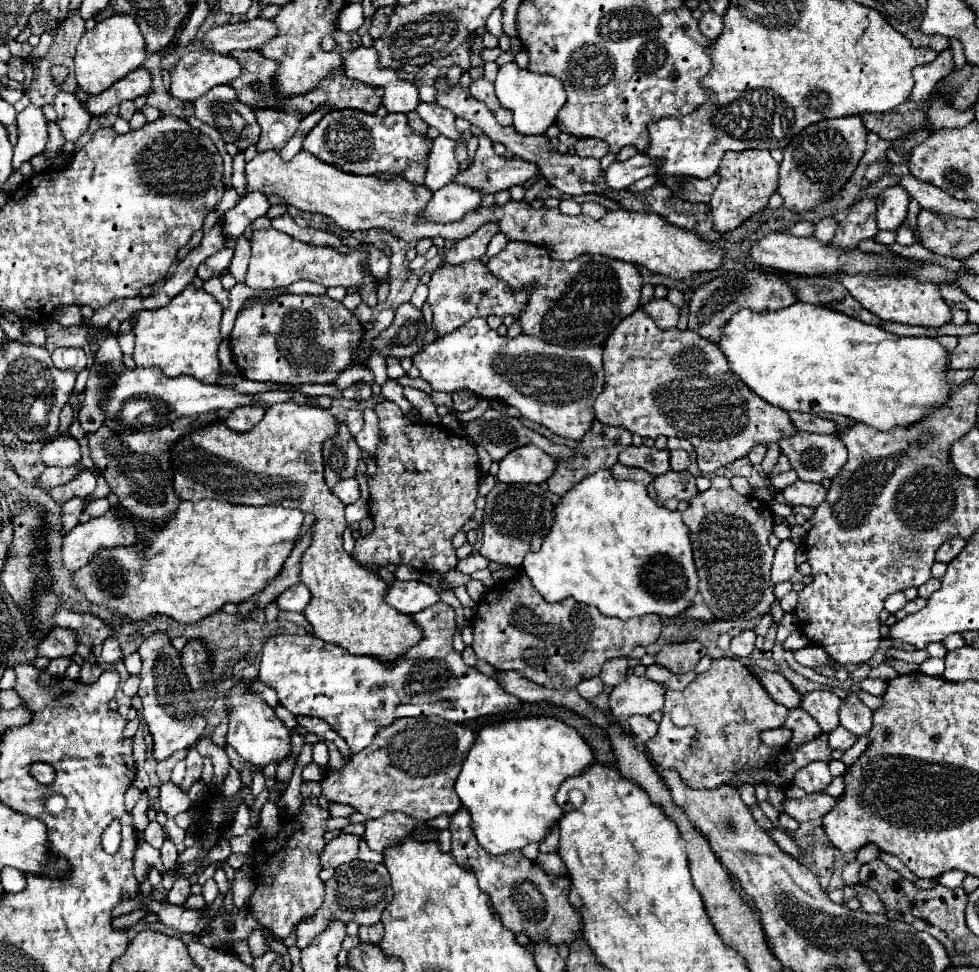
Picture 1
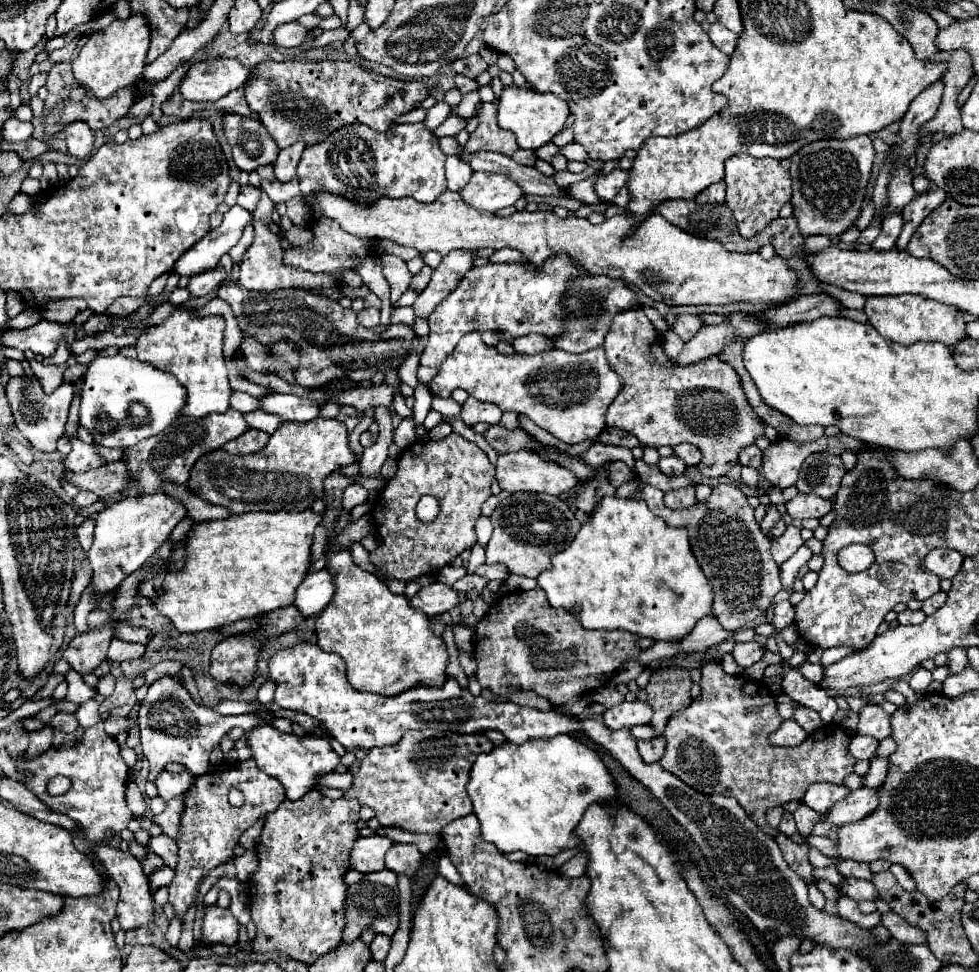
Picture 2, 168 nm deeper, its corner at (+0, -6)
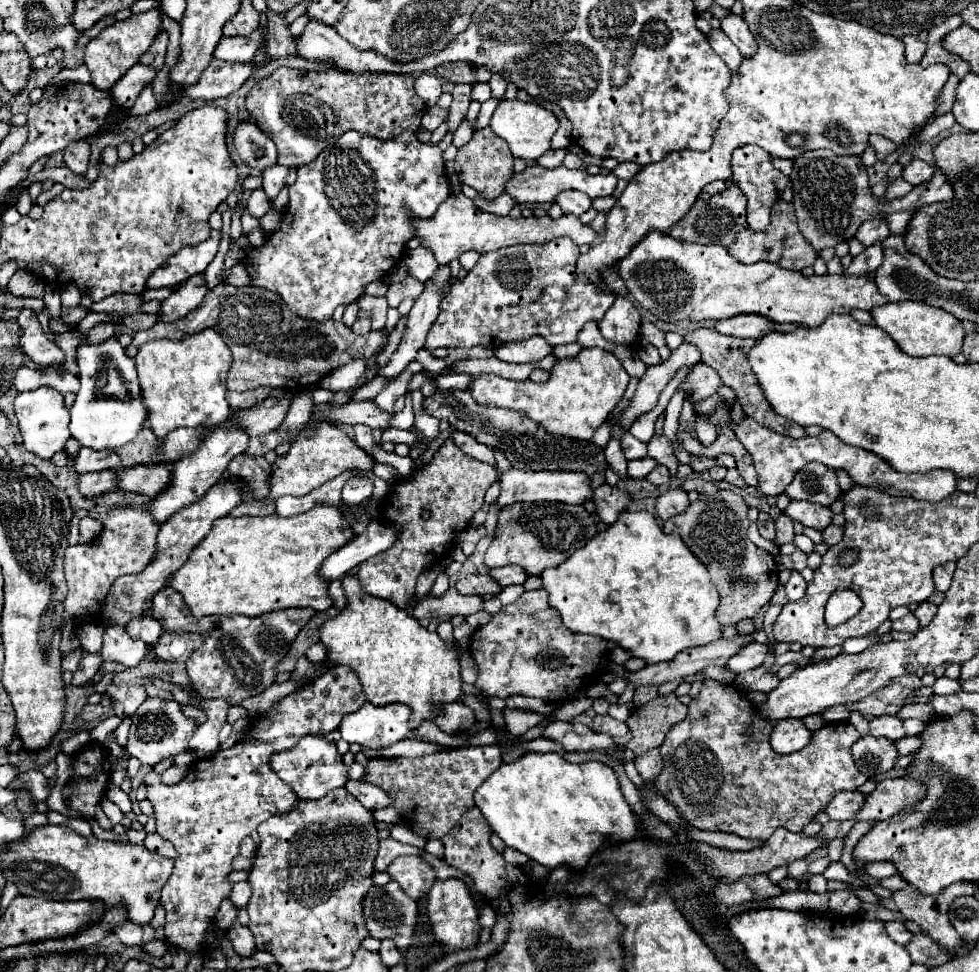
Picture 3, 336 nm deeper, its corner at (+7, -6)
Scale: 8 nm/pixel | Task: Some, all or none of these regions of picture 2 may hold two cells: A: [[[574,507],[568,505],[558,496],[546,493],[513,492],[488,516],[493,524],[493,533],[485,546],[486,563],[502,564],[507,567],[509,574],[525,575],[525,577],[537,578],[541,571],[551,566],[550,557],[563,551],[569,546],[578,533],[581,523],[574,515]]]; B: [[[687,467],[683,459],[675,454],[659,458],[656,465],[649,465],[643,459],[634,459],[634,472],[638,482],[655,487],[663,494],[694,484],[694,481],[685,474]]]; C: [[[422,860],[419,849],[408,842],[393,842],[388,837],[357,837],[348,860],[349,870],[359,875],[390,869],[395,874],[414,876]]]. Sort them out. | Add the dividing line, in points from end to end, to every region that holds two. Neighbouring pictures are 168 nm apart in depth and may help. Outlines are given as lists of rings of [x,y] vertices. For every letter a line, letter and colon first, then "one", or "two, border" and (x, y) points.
A: one
B: two, border (657, 464), (657, 467), (667, 475), (680, 476), (686, 474)
C: two, border (394, 842), (383, 857), (386, 867)

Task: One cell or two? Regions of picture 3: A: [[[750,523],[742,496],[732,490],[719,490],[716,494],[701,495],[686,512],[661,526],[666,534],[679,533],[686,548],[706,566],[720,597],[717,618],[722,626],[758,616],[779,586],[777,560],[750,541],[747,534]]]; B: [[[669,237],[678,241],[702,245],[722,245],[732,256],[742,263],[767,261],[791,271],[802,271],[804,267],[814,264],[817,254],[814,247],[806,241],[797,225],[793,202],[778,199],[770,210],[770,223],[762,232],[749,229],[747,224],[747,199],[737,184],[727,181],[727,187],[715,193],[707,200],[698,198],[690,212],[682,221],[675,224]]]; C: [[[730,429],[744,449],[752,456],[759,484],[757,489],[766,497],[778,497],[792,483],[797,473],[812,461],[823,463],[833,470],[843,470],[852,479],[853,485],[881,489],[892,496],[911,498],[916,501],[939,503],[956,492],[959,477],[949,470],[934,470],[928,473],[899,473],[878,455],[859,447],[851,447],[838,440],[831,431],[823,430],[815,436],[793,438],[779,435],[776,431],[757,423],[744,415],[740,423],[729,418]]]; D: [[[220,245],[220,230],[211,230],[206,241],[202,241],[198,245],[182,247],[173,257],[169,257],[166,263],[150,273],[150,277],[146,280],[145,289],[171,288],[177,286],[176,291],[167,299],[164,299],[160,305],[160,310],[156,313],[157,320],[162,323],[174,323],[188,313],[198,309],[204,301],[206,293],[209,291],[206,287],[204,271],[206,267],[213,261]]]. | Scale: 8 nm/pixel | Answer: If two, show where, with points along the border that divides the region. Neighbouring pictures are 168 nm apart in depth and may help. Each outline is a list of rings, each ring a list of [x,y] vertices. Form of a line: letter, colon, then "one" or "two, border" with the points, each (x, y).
A: one
B: one
C: one
D: two, border (203, 274), (194, 274), (177, 286)

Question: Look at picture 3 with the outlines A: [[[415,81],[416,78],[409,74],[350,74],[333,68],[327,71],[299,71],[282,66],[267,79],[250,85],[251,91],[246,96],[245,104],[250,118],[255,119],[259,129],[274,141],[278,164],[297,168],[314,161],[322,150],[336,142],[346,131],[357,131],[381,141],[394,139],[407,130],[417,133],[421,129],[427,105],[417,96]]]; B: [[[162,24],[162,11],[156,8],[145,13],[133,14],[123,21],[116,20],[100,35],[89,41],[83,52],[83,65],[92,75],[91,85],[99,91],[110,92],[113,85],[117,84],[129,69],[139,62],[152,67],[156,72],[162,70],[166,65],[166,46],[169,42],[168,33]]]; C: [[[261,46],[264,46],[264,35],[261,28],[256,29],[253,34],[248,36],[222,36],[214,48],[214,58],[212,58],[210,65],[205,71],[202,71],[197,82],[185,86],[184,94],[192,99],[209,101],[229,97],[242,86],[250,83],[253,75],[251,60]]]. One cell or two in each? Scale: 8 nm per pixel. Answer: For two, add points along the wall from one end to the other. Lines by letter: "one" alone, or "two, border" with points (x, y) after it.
A: one
B: two, border (163, 29), (139, 57), (139, 61)
C: two, border (214, 58), (232, 61), (250, 62)

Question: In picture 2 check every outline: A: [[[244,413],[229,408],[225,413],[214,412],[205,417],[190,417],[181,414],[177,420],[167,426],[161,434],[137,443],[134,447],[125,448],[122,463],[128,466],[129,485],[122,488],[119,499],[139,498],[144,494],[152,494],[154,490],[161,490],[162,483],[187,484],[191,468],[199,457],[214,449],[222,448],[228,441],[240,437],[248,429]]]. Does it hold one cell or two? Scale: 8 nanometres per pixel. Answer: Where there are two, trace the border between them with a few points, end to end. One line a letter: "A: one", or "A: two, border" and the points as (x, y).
A: one

